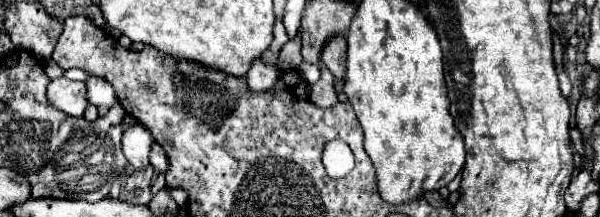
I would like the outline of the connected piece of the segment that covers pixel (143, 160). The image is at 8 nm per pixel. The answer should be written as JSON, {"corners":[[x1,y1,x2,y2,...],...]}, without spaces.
{"corners":[[136,124,124,132,124,136,122,136,124,156,128,158,128,162,132,164,134,170,142,170,150,164,148,152,150,152,152,142,154,142,152,134,142,124]]}

